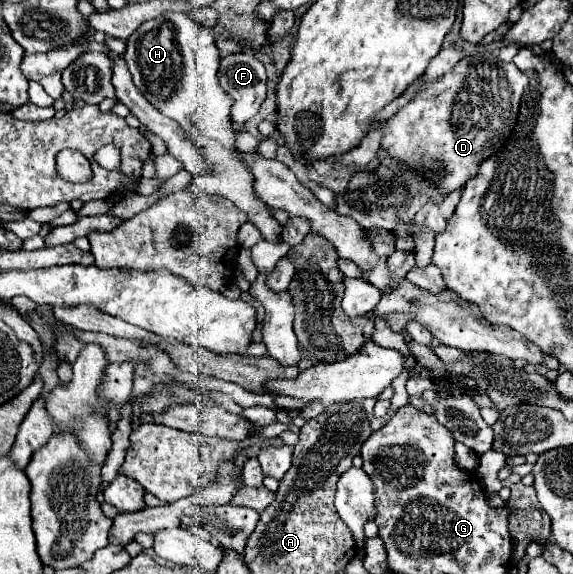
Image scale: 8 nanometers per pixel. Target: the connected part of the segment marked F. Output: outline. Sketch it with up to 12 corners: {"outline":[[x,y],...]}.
{"outline":[[248,51],[220,59],[220,87],[244,125],[266,99],[266,69]]}

